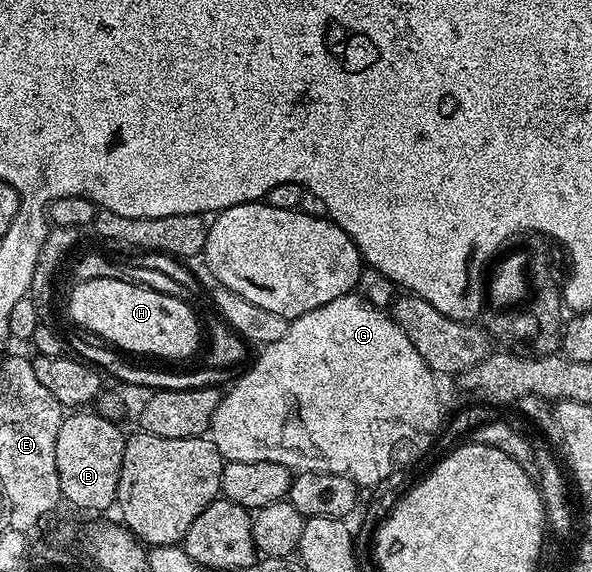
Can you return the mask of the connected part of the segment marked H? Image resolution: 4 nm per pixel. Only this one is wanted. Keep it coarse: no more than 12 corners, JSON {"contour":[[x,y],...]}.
{"contour":[[92,278],[70,316],[123,353],[186,360],[200,348],[187,301]]}

